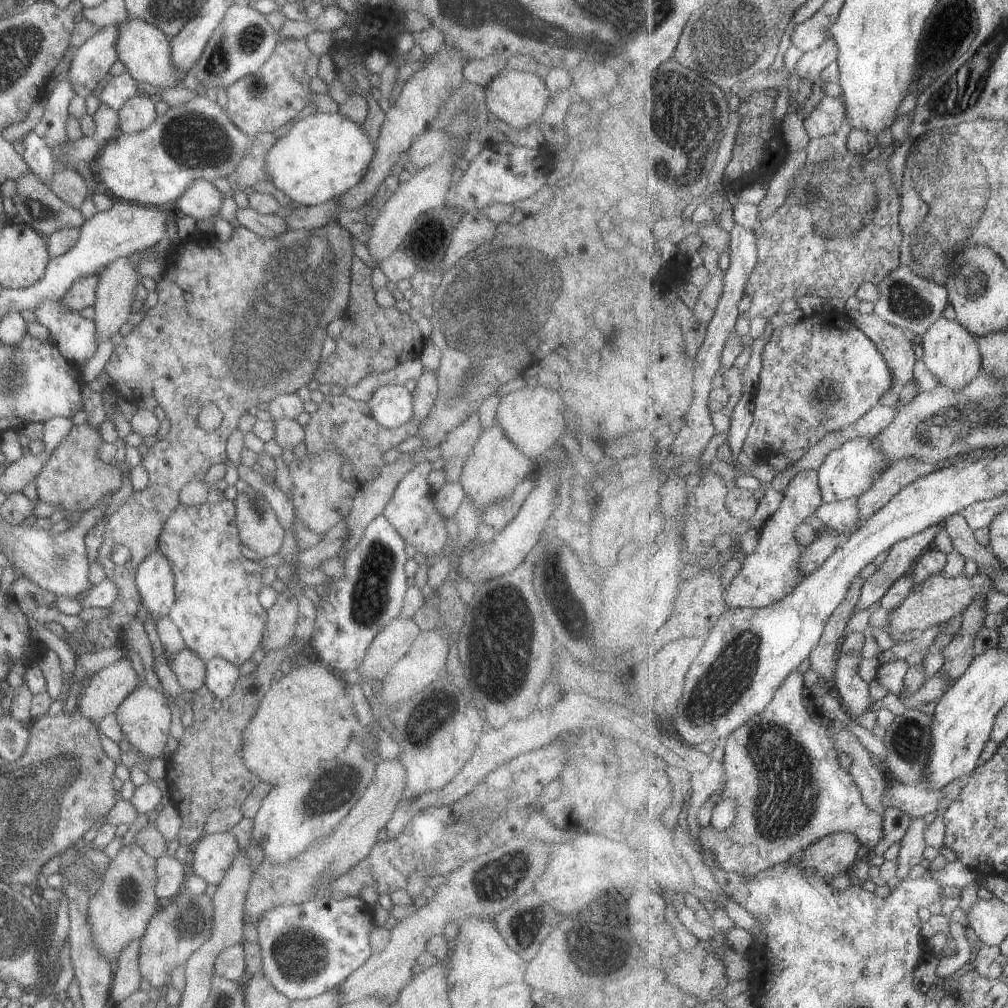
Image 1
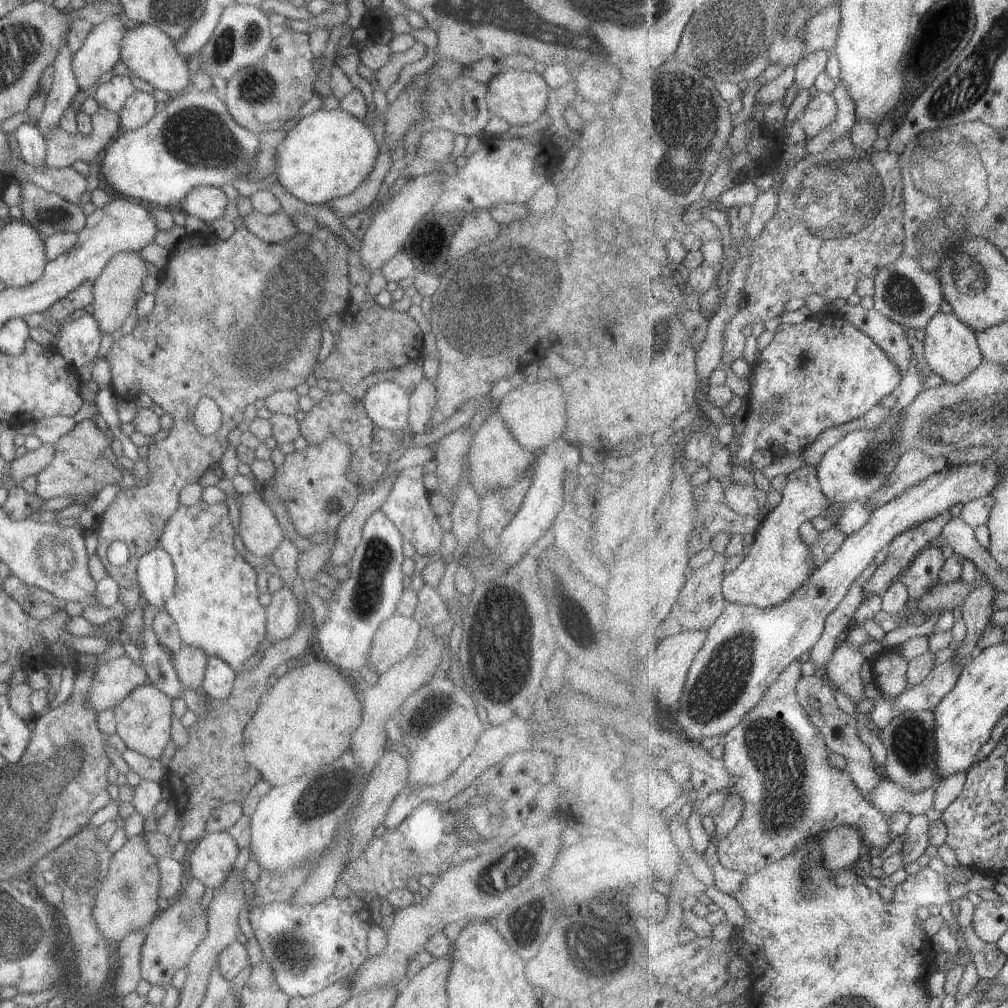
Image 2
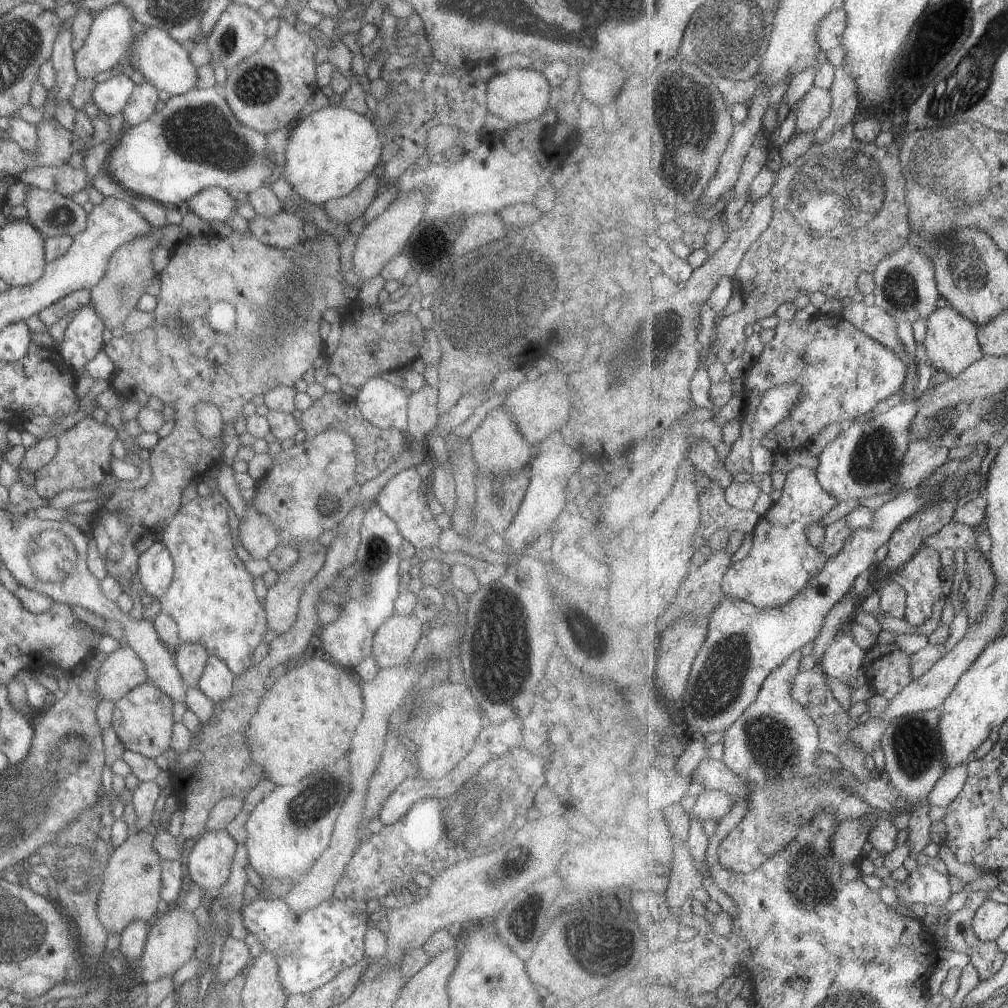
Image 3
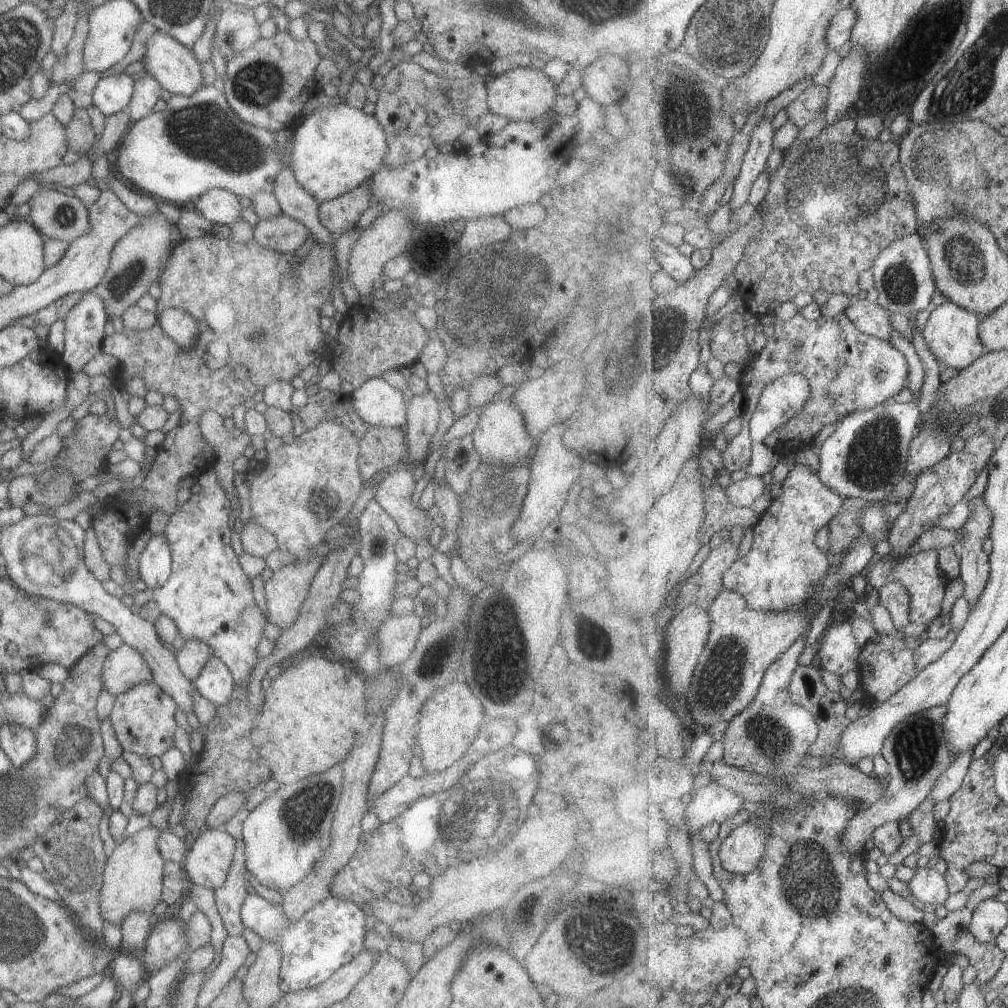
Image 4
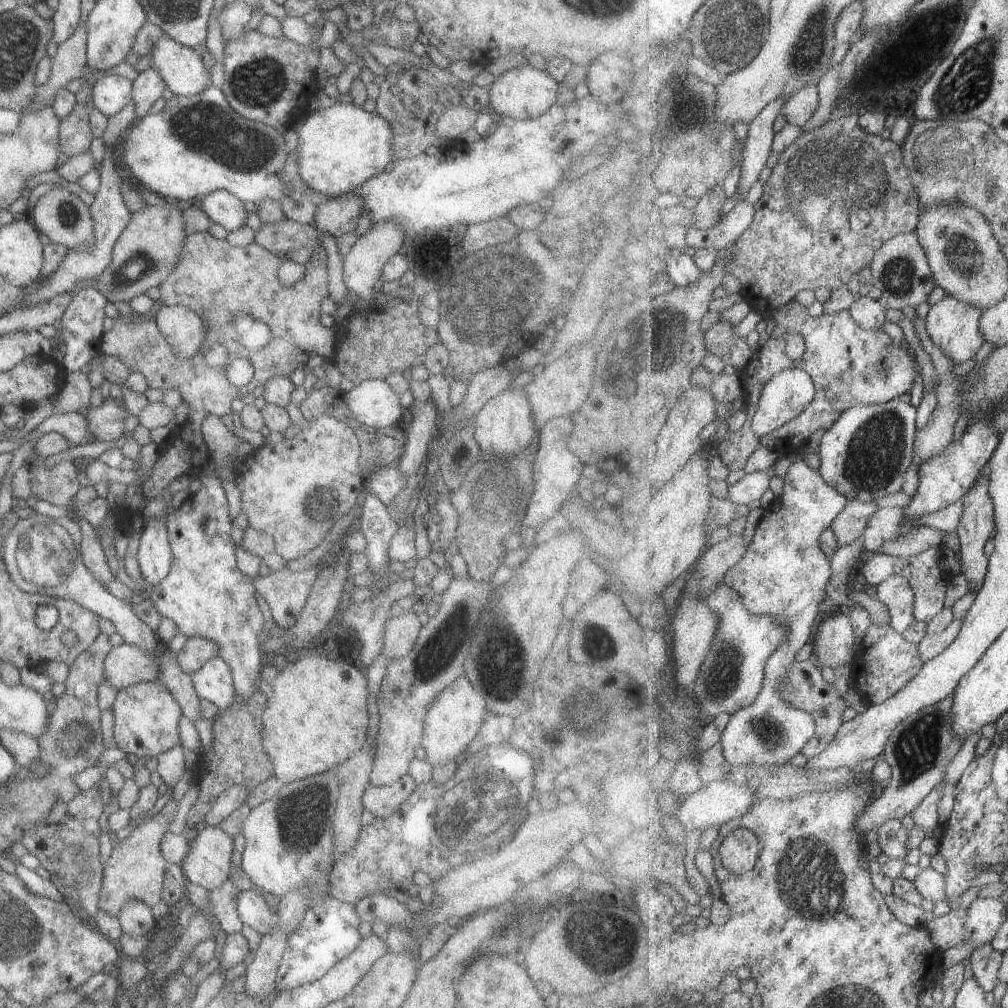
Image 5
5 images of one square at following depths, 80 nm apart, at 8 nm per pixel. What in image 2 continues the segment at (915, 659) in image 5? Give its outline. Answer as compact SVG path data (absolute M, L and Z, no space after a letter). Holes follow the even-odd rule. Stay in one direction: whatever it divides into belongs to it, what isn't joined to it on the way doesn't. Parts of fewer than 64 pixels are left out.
M884 648L869 660L873 668L874 684L890 698L908 690L909 661L902 656L899 648Z

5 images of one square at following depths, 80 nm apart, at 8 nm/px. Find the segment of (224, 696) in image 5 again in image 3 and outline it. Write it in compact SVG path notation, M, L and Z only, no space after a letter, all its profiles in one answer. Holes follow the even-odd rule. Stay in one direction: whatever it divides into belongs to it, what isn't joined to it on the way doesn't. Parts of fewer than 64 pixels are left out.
M209 655L195 687L215 704L231 695L233 682L234 676L229 668L220 659Z

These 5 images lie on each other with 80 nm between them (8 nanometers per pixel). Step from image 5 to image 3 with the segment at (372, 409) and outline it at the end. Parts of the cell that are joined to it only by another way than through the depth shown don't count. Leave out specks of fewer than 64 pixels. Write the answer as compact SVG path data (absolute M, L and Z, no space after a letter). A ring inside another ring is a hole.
M370 377L353 398L353 404L361 417L379 429L393 428L406 432L406 405L408 397L403 389L382 380Z

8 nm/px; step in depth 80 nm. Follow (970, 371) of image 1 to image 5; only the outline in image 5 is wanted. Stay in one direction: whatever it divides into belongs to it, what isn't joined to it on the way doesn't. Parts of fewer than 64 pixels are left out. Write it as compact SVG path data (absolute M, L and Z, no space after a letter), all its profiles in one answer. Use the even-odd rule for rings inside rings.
M945 295L940 302L930 308L926 317L927 331L935 345L939 346L947 356L951 356L955 365L963 364L975 359L979 348L986 342L980 326L983 315L983 308L957 300L955 296Z

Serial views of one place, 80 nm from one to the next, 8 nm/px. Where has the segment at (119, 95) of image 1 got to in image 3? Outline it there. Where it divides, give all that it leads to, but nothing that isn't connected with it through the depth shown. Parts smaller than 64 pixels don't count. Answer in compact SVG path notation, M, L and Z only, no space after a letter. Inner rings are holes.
M120 73L104 82L97 83L90 99L103 116L109 117L123 110L133 88L132 80Z

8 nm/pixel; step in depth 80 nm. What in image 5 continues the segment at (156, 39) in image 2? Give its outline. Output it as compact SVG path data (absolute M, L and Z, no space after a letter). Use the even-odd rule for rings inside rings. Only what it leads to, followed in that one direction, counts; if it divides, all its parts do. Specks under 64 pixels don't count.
M163 35L152 44L150 68L155 68L163 80L163 84L173 95L189 97L197 95L210 85L209 70L205 68L201 56L190 47L170 40Z

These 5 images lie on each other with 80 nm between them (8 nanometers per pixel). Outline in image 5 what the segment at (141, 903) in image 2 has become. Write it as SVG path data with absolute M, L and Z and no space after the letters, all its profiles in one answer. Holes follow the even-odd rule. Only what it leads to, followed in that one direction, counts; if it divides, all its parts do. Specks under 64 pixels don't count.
M169 799L157 814L136 822L130 828L129 836L114 842L111 854L102 864L102 880L98 895L99 910L107 912L109 916L117 917L119 908L129 898L141 900L149 907L160 901L162 880L167 863L161 857L159 842L168 831L168 826L176 814L177 805L177 800Z

